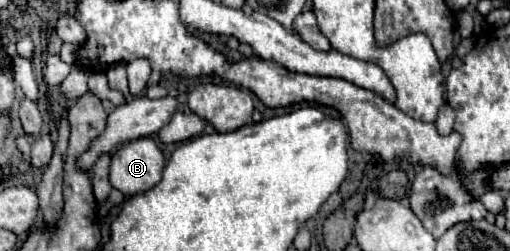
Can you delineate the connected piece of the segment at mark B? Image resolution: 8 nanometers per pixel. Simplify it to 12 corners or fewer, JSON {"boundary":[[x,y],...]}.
{"boundary":[[151,136],[111,156],[111,186],[125,196],[159,184],[165,156]]}

